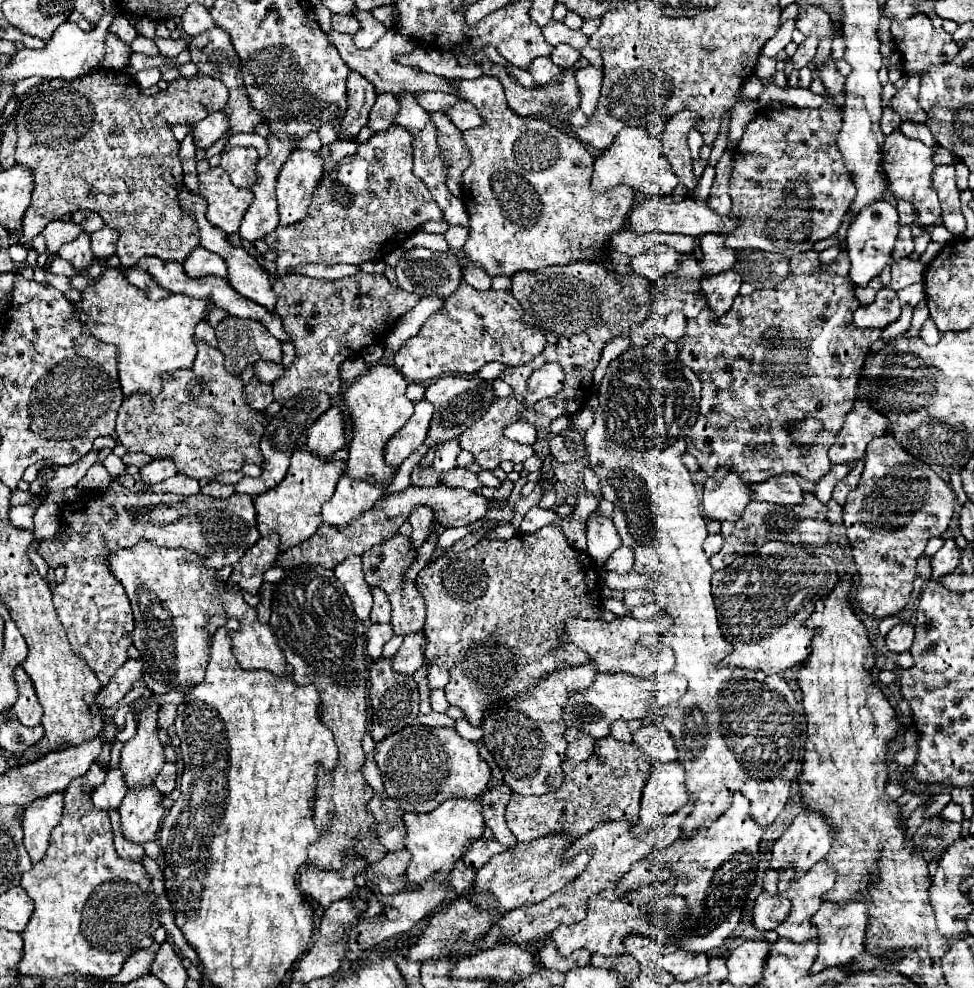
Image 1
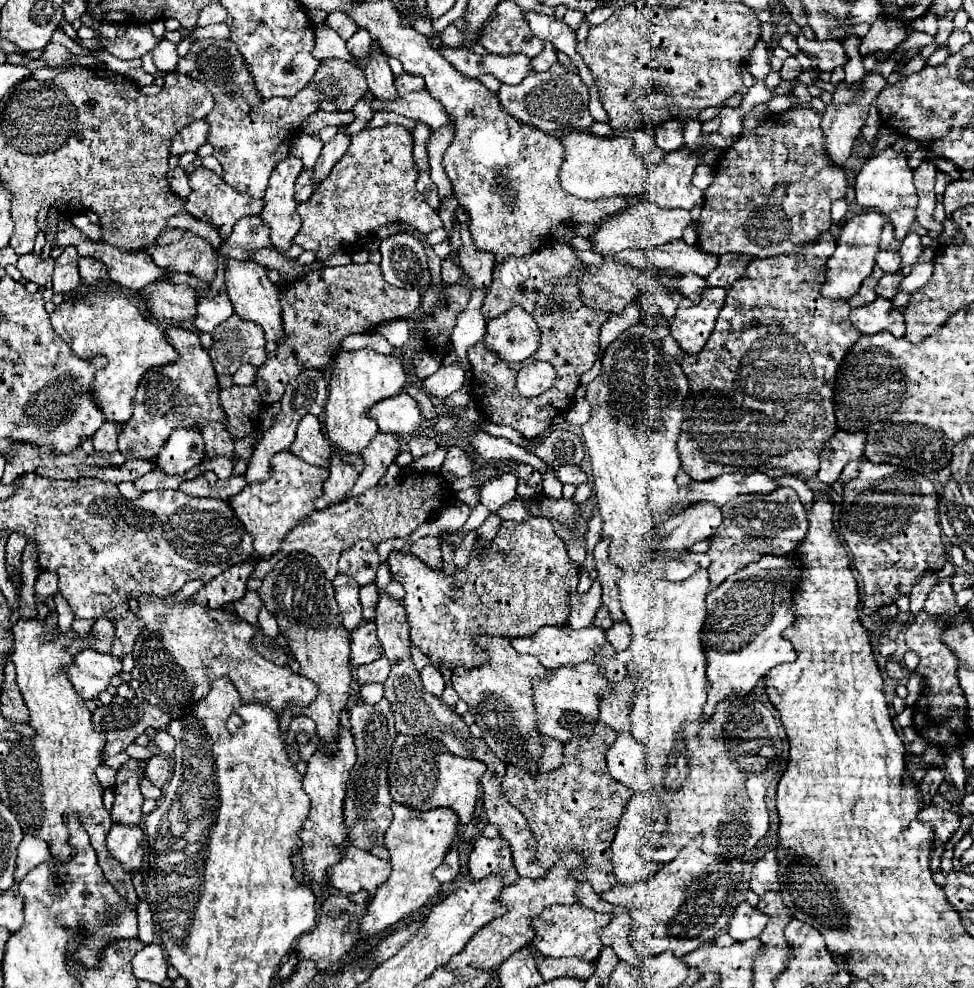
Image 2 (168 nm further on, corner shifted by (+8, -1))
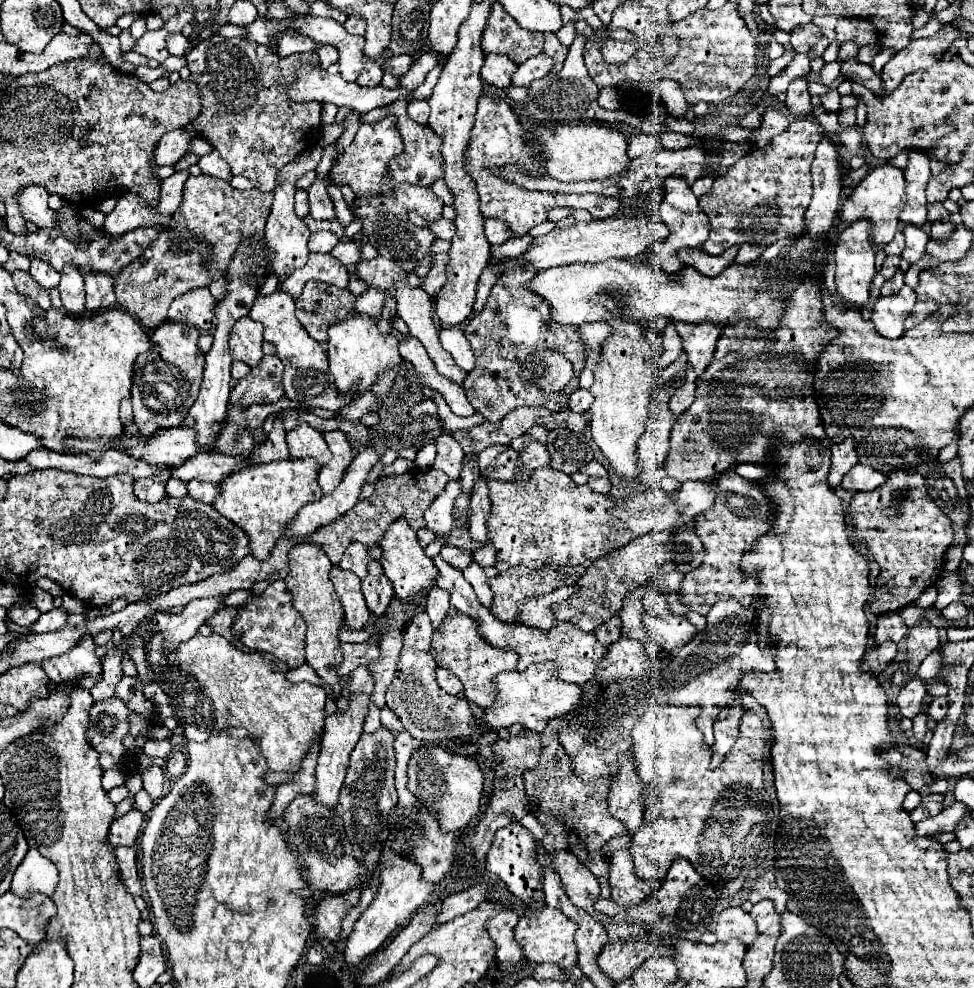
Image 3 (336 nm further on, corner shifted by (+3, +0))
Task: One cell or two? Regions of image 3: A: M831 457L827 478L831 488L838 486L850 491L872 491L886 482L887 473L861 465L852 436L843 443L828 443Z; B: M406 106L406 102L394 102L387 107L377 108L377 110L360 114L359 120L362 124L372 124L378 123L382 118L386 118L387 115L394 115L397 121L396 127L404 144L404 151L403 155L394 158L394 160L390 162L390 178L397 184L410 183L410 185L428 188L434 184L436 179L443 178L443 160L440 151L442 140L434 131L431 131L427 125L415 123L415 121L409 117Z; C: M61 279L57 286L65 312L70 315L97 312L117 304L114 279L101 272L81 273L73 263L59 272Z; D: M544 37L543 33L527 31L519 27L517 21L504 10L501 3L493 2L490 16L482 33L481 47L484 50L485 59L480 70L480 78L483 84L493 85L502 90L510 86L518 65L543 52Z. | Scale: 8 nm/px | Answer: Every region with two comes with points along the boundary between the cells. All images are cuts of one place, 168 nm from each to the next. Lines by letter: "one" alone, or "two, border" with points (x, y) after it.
A: two, border (859, 462), (841, 478), (839, 485)
B: one
C: two, border (83, 274), (84, 309), (86, 312)
D: two, border (485, 54), (504, 54), (518, 64)

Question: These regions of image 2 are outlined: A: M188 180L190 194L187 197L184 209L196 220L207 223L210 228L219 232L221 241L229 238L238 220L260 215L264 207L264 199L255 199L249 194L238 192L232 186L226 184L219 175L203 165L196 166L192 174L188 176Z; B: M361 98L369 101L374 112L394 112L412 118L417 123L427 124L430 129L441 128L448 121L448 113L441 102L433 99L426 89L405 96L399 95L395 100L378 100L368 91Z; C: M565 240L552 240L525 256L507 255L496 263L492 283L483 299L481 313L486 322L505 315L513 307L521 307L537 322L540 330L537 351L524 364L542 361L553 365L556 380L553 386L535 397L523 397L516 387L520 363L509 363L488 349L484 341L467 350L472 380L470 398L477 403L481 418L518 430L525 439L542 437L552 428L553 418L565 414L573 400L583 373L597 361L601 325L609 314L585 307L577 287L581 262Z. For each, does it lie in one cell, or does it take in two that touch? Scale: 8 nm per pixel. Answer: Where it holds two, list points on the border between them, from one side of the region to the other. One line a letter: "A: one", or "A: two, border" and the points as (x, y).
A: one
B: one
C: one

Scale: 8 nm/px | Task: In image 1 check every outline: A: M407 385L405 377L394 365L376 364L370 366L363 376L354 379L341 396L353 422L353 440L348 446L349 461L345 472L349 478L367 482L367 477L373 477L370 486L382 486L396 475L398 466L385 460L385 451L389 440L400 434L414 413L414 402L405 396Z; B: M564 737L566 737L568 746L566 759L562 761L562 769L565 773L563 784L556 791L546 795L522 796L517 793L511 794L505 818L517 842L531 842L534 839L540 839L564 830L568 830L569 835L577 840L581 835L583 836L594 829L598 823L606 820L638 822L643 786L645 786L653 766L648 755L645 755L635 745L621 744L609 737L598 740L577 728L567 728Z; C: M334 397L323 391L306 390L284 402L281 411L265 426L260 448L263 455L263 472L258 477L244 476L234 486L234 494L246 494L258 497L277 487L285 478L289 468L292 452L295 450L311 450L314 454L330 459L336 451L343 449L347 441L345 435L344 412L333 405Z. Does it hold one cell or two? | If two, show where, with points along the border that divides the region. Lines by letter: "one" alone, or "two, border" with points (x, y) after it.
A: one
B: two, border (598, 740), (592, 753), (586, 759), (582, 761), (566, 759)
C: two, border (332, 404), (308, 427), (305, 446), (307, 448)

